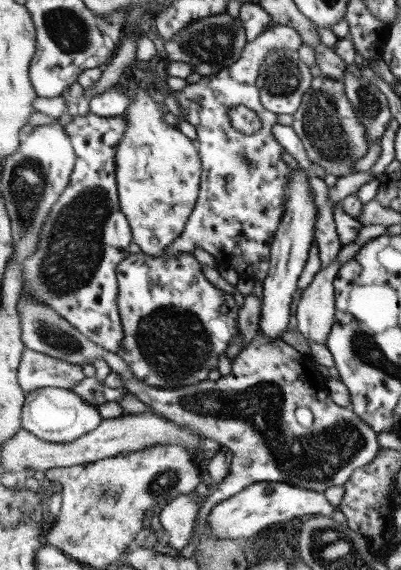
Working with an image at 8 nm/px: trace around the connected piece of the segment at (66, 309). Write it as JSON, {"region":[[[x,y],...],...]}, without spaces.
{"region":[[[89,112],[66,126],[77,161],[71,183],[55,204],[40,234],[38,249],[25,261],[26,290],[53,307],[94,343],[116,352],[124,339],[119,312],[119,263],[131,253],[131,223],[121,207],[116,170],[116,148],[128,130],[126,117],[104,117]]]}

